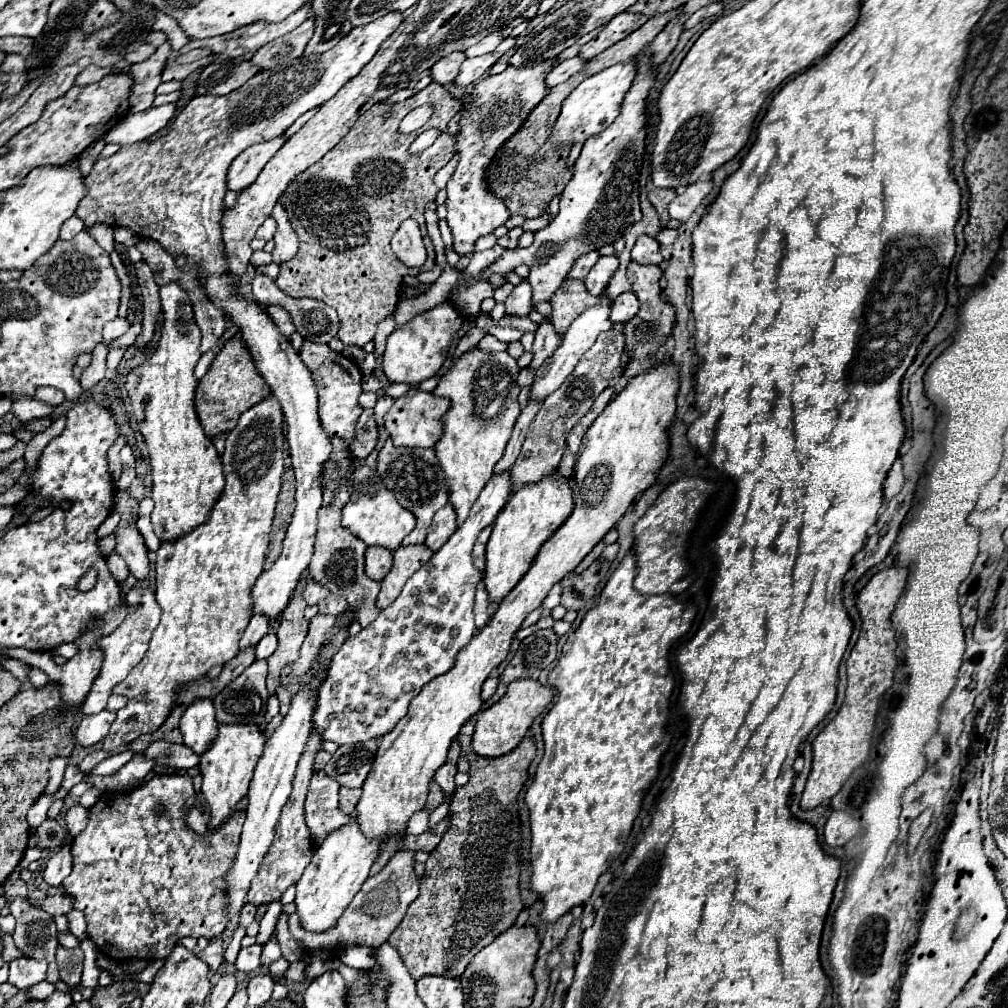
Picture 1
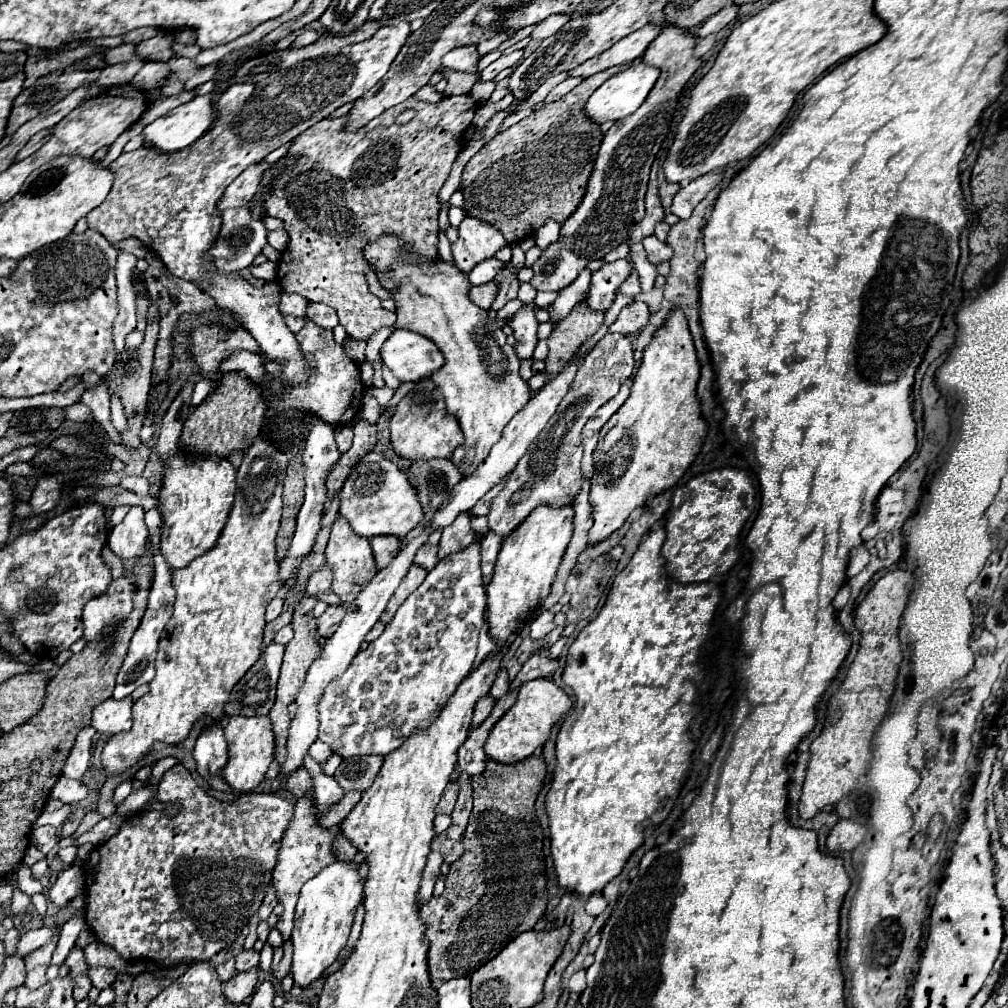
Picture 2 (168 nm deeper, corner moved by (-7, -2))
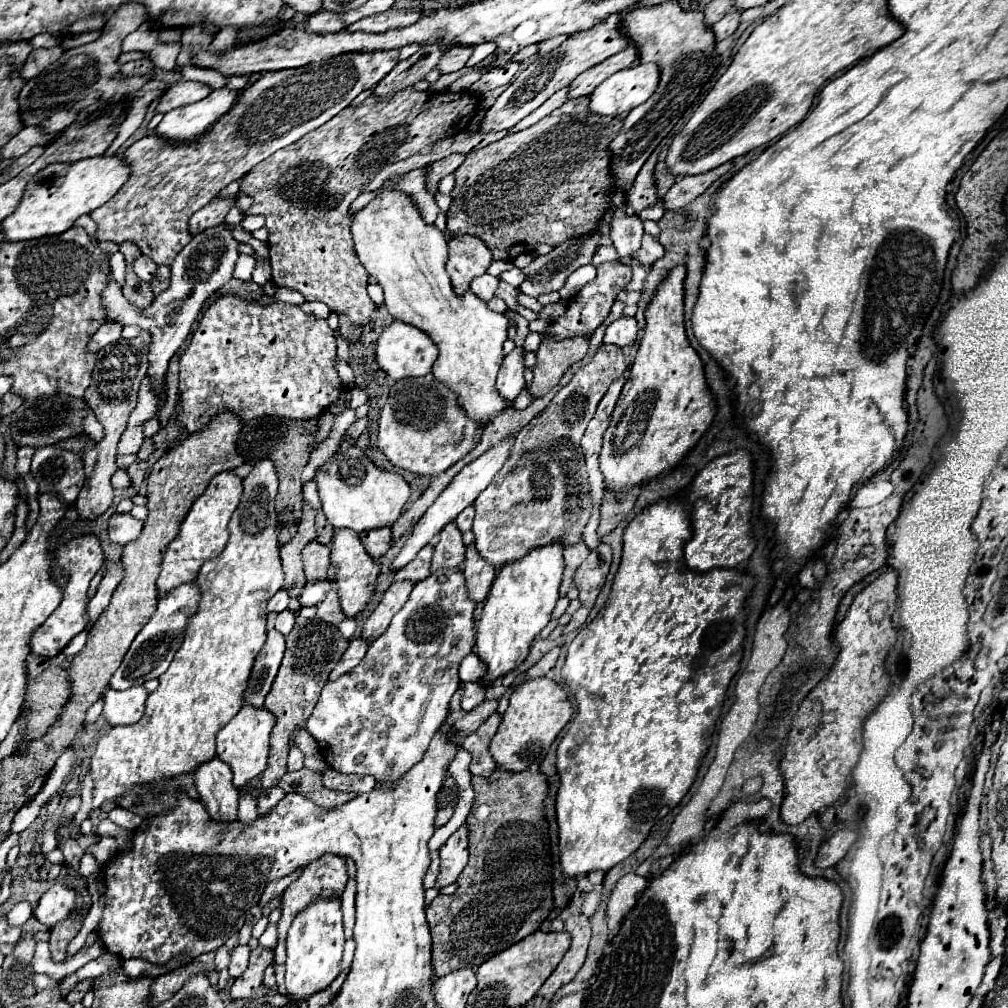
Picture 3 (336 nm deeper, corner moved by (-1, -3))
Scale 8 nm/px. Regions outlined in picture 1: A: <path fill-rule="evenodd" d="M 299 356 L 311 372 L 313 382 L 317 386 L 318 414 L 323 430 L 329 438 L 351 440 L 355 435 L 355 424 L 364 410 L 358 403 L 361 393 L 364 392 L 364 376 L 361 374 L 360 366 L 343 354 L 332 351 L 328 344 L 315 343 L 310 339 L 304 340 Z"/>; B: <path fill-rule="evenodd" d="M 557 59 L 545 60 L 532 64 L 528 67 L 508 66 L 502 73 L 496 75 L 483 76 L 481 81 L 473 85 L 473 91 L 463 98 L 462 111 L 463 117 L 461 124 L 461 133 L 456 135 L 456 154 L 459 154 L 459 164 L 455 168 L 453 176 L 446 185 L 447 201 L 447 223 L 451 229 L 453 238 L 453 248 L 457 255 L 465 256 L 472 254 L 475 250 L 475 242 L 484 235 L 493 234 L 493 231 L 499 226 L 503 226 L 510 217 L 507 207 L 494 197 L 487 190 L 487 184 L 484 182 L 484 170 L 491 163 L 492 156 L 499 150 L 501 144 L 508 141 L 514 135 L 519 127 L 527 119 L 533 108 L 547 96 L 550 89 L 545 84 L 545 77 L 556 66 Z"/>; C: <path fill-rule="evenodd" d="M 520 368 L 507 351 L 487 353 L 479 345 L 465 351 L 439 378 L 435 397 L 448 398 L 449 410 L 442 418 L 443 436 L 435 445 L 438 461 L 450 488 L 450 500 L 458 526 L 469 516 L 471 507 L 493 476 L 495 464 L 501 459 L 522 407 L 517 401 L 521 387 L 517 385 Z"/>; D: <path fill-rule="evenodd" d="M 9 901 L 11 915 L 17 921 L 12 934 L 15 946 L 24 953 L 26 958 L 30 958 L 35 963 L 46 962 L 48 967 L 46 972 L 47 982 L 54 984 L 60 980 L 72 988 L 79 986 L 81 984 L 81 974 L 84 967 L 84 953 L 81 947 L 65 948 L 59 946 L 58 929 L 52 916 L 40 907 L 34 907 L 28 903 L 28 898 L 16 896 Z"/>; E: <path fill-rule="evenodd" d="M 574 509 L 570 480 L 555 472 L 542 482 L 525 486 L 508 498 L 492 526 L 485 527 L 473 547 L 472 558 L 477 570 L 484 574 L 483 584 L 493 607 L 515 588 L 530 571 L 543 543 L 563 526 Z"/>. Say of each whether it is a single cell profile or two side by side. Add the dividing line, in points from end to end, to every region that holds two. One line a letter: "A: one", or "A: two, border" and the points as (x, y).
A: one
B: one
C: one
D: two, border (60, 946), (56, 949), (54, 957), (60, 979)
E: two, border (492, 526), (485, 546), (483, 572)

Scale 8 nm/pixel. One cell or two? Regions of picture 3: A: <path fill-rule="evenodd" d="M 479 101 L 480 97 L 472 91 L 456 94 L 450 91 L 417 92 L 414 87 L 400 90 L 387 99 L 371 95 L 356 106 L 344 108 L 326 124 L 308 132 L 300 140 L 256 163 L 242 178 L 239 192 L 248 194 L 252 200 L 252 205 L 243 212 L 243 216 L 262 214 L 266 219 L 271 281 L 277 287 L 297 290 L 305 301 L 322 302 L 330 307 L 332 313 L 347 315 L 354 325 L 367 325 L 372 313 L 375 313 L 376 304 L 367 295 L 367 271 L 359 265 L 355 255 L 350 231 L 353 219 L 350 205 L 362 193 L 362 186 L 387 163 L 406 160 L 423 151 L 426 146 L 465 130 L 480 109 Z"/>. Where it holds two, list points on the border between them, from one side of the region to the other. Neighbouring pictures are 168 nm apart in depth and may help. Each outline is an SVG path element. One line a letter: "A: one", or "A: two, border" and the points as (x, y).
A: one

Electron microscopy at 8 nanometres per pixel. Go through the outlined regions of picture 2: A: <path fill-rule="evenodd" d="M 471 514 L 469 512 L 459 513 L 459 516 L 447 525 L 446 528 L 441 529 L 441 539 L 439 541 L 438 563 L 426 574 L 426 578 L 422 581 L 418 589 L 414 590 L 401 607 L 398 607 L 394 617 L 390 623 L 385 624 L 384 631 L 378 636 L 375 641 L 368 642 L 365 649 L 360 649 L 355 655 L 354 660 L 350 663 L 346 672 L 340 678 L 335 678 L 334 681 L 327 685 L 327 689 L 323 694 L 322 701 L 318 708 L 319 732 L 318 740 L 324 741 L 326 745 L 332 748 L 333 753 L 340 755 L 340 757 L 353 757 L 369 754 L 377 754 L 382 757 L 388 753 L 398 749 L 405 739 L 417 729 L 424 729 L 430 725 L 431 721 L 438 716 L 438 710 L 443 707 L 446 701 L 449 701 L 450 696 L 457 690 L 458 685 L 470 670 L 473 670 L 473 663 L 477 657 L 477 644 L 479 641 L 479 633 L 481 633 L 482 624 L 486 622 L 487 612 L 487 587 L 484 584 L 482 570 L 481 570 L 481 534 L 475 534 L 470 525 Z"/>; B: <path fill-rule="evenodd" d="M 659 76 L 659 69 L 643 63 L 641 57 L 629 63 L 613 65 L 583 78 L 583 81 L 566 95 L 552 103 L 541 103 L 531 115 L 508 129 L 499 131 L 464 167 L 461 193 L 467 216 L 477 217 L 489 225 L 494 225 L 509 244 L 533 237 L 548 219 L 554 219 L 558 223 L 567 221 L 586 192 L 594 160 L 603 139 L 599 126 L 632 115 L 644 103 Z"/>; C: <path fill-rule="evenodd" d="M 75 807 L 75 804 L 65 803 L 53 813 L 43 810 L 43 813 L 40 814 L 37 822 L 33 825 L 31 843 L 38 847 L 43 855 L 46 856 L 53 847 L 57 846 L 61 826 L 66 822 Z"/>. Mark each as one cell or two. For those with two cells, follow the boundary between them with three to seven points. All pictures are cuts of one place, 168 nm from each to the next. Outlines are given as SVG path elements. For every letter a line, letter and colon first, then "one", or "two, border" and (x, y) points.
A: two, border (475, 534), (472, 542), (439, 559)
B: two, border (641, 62), (610, 76), (588, 97), (583, 106), (584, 113), (591, 121), (599, 125)
C: two, border (33, 828), (42, 824), (50, 824), (59, 830)

